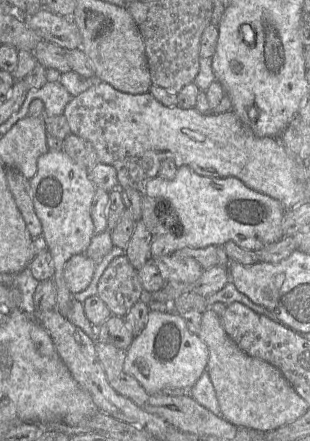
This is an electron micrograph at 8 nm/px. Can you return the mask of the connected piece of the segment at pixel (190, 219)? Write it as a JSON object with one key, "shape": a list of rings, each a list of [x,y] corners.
{"shape":[[[178,167],[172,180],[156,176],[144,184],[145,195],[163,201],[175,215],[179,236],[171,233],[154,236],[150,244],[151,258],[173,254],[185,247],[223,246],[233,241],[239,247],[259,251],[283,238],[281,222],[285,213],[275,199],[248,188],[235,177],[201,176],[190,167]]]}

